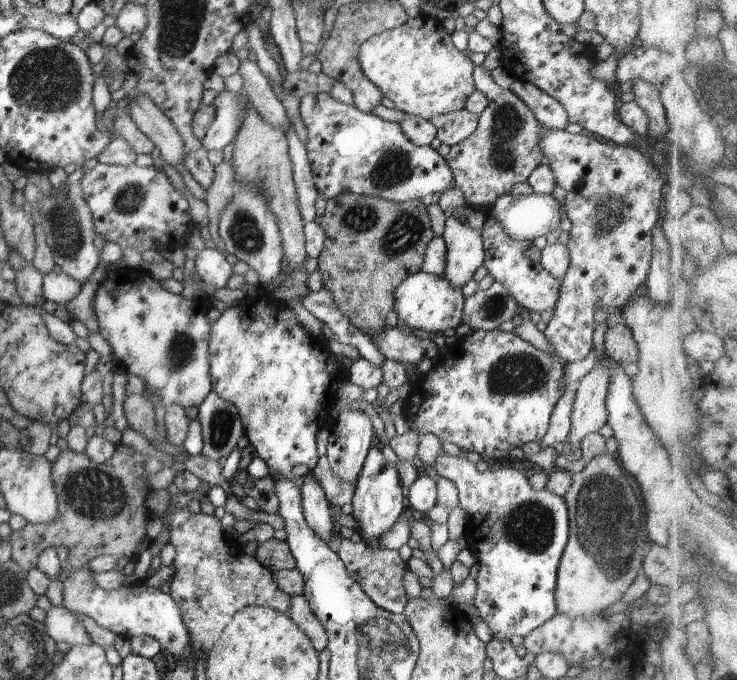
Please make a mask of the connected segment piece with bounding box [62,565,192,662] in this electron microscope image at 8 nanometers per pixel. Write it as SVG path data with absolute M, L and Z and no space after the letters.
M88 565L70 569L70 576L62 582L64 608L82 616L92 618L98 626L110 630L127 639L138 636L152 636L160 642L161 648L169 650L175 659L184 662L192 652L190 632L182 622L176 601L170 593L164 593L159 587L146 587L143 584L132 587L121 586L104 590L94 582L94 574Z

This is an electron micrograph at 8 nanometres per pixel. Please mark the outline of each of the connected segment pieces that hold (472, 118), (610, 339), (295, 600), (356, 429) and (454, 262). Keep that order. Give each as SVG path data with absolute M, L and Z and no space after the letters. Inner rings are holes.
M464 108L459 111L435 116L430 121L437 128L437 138L441 144L454 146L468 138L476 130L479 115Z
M623 322L608 327L604 338L605 354L618 364L626 366L639 359L639 350L632 331Z
M304 595L293 596L287 615L298 625L298 628L310 638L314 648L320 653L327 647L328 635L322 623L316 618Z
M362 410L340 412L335 424L336 426L330 430L328 436L325 457L328 459L332 472L340 480L355 483L362 470L364 460L370 452L370 446L374 440L374 427L372 427L370 416Z
M451 215L445 220L442 238L446 245L446 270L443 277L452 286L461 289L484 264L481 231L473 228L470 221L462 223Z

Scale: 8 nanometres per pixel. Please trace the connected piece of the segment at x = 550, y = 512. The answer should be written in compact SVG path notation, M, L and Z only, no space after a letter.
M442 451L436 458L435 468L440 477L451 480L456 485L460 498L458 505L466 512L466 546L478 557L480 566L475 578L477 591L473 605L498 640L510 641L514 635L526 637L558 613L554 590L559 562L569 539L569 512L564 497L547 488L534 490L528 483L529 478L518 466L492 464L487 470L480 472L462 454L450 456Z

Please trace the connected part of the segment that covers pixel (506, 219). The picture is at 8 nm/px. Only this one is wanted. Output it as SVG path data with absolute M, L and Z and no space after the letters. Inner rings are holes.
M532 193L514 198L504 194L491 206L503 231L517 241L533 241L560 226L562 204L553 195Z

